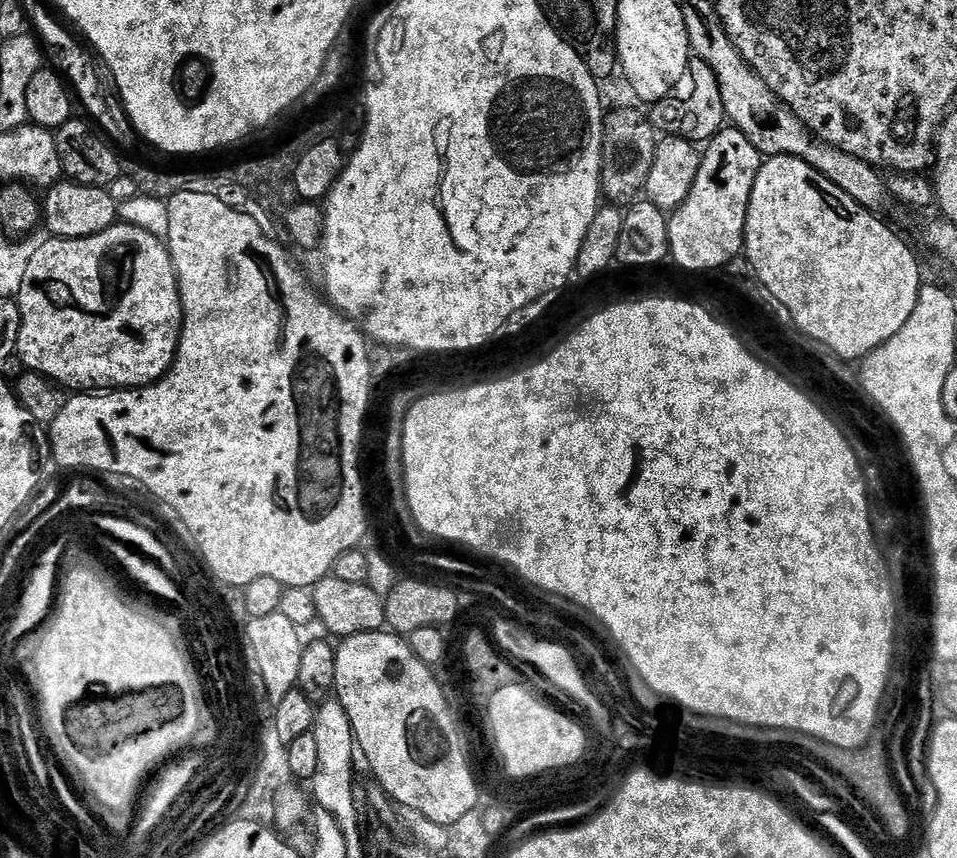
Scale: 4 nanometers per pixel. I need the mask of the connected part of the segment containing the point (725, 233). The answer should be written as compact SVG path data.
M731 126L720 128L713 138L707 141L700 157L698 174L690 194L682 206L671 213L668 221L668 250L672 264L690 268L708 268L720 264L728 256L739 257L744 250L744 226L748 213L748 202L757 170L760 169L762 157L759 150L742 134L740 129Z

